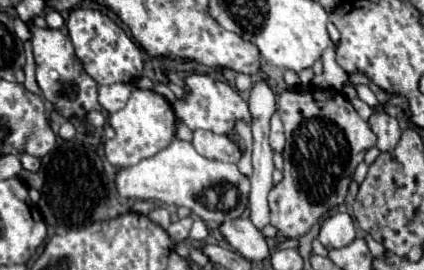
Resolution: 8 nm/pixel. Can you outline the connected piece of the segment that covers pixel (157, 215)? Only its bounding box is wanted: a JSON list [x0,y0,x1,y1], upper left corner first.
[149,206,171,228]

